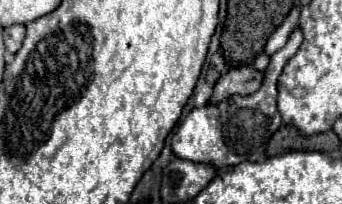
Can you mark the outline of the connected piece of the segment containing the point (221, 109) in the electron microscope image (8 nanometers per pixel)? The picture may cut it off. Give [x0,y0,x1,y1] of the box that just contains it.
[172,28,302,170]

